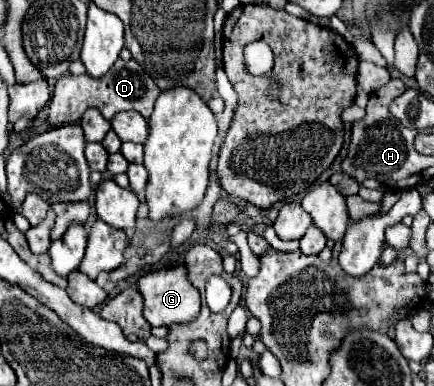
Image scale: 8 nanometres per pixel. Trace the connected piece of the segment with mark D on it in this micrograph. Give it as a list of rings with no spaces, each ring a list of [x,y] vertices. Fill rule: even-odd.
[[[119,58],[117,64],[107,72],[107,76],[101,76],[99,80],[95,80],[93,76],[87,76],[87,74],[61,76],[55,84],[51,104],[47,106],[47,122],[53,126],[79,122],[87,108],[97,108],[107,120],[111,120],[117,112],[123,112],[123,110],[137,110],[141,116],[149,118],[159,92],[161,90],[153,84],[151,76],[147,76],[147,72],[143,70],[141,64],[137,64],[133,58],[131,60]]]

